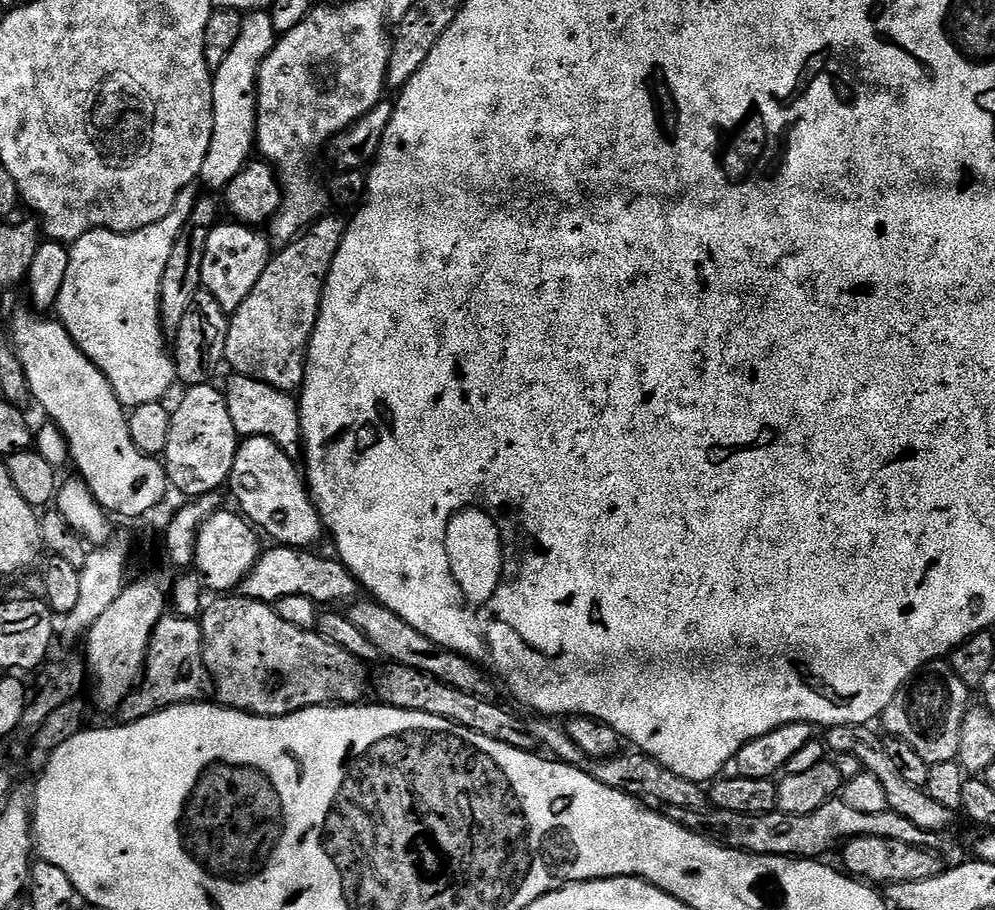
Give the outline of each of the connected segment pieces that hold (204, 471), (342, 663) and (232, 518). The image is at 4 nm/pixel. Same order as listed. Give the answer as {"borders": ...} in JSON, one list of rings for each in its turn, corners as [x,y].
{"borders":[[[[207,383],[187,387],[184,396],[173,407],[169,441],[162,457],[169,485],[178,488],[187,499],[193,500],[199,496],[219,491],[226,483],[229,473],[233,470],[234,456],[240,437],[231,421],[229,407],[226,406],[223,391],[216,385]]],[[[228,594],[223,598],[216,598],[212,605],[205,607],[200,620],[200,629],[204,639],[204,668],[207,670],[211,683],[216,684],[216,692],[219,703],[229,708],[236,708],[239,712],[253,712],[255,716],[288,716],[291,712],[297,712],[303,708],[322,708],[325,706],[335,706],[337,704],[359,704],[365,699],[364,691],[368,688],[368,676],[365,665],[358,658],[354,658],[342,646],[334,646],[334,642],[326,642],[316,631],[307,632],[298,630],[298,626],[290,626],[290,622],[285,622],[278,618],[275,607],[270,604],[263,604],[260,600],[250,600],[247,596],[239,594]]],[[[221,510],[206,518],[196,535],[194,568],[203,587],[208,592],[216,592],[212,594],[228,594],[239,589],[246,574],[259,560],[262,551],[261,537],[257,529],[239,511],[231,511]]]]}

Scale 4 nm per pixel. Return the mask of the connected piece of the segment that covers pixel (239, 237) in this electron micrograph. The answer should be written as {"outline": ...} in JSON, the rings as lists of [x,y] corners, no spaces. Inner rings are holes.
{"outline":[[[239,222],[217,223],[206,238],[206,254],[202,254],[203,291],[214,296],[215,301],[227,314],[234,313],[250,295],[250,290],[258,283],[258,278],[266,270],[270,259],[270,240],[263,231]]]}

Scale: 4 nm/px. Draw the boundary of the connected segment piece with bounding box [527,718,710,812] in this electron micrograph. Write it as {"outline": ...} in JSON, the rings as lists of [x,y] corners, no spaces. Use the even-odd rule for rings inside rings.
{"outline":[[[552,718],[532,719],[536,720],[527,721],[528,733],[536,739],[537,745],[541,749],[549,748],[553,752],[549,753],[561,764],[585,769],[590,774],[590,778],[602,782],[602,786],[610,786],[638,801],[651,802],[653,805],[663,806],[668,810],[681,808],[682,810],[702,812],[709,807],[708,793],[697,781],[682,778],[678,774],[674,774],[674,770],[666,770],[666,766],[662,766],[654,758],[644,755],[639,750],[624,750],[605,760],[591,760],[586,754],[582,754],[582,750],[578,750],[578,746],[574,746],[568,729],[563,723]],[[660,804],[665,804],[665,806]]]}

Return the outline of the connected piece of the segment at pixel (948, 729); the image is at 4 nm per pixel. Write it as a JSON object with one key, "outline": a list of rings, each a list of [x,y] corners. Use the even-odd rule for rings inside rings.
{"outline":[[[943,659],[933,660],[925,668],[919,668],[898,690],[894,702],[886,706],[882,717],[883,731],[889,737],[910,742],[914,750],[930,766],[950,763],[958,754],[958,734],[962,730],[962,718],[969,710],[970,689],[954,674]]]}

